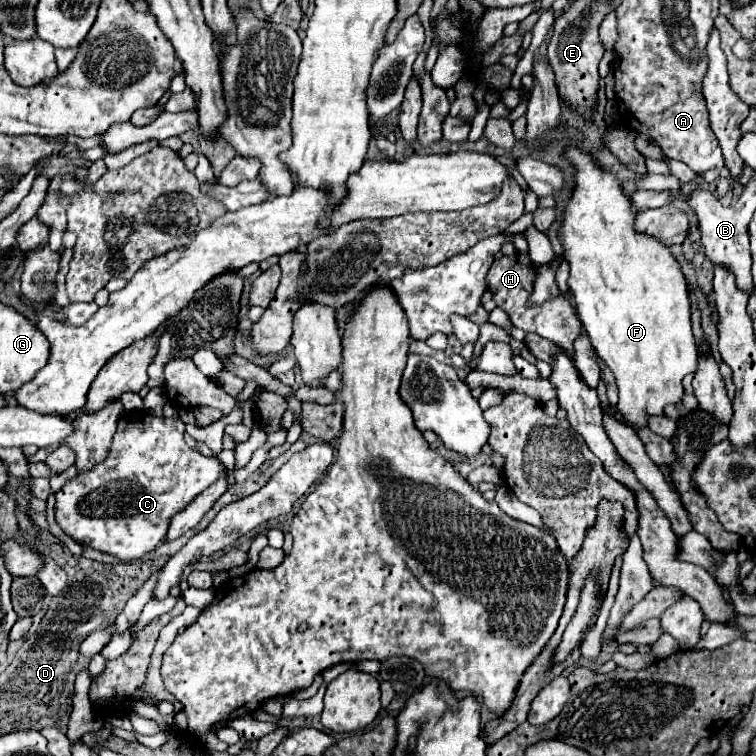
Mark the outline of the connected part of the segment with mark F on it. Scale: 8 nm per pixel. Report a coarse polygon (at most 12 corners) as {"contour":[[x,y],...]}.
{"contour":[[575,146],[569,288],[641,430],[699,362],[687,282]]}

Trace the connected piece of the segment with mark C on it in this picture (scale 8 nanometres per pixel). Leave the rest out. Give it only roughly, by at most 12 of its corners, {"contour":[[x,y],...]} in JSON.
{"contour":[[123,414],[55,522],[123,562],[229,470],[177,416]]}

